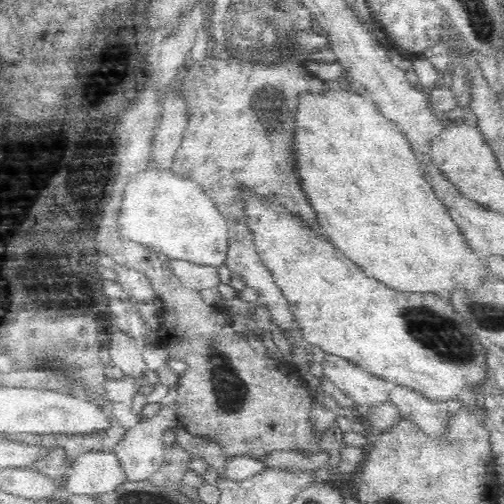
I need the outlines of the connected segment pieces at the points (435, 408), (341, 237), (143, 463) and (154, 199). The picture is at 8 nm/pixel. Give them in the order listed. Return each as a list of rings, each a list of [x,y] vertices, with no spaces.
[[[395,384],[388,393],[389,399],[398,405],[400,416],[412,419],[414,423],[420,425],[424,432],[430,436],[444,434],[444,420],[450,410],[456,410],[462,406],[458,400],[430,400],[416,392],[414,388]]]
[[[338,88],[338,90],[328,89],[328,92],[325,90],[320,93],[304,92],[297,97],[296,101],[294,136],[292,136],[292,144],[290,144],[290,148],[294,150],[293,167],[296,168],[296,176],[299,183],[301,183],[302,192],[306,194],[306,198],[310,202],[310,208],[314,210],[315,222],[318,222],[317,226],[322,228],[322,234],[328,236],[328,240],[344,252],[350,260],[356,262],[368,276],[376,278],[388,288],[410,292],[434,292],[437,294],[438,290],[446,288],[449,291],[454,286],[464,286],[468,289],[477,287],[483,277],[486,276],[485,260],[474,254],[474,251],[452,222],[447,208],[442,204],[442,201],[438,202],[438,197],[434,194],[432,185],[425,179],[422,169],[418,165],[417,157],[414,155],[408,138],[379,111],[376,103],[368,95],[360,96],[355,91],[349,92],[344,88]]]
[[[176,402],[161,406],[156,416],[138,421],[134,426],[125,429],[125,434],[113,448],[114,456],[120,460],[121,468],[126,472],[126,478],[132,481],[150,479],[163,466],[163,456],[166,452],[162,436],[168,427],[178,426]]]
[[[146,168],[132,174],[124,186],[116,220],[122,238],[154,248],[166,260],[192,260],[217,267],[225,262],[229,239],[226,220],[196,180],[176,174],[172,168]]]

